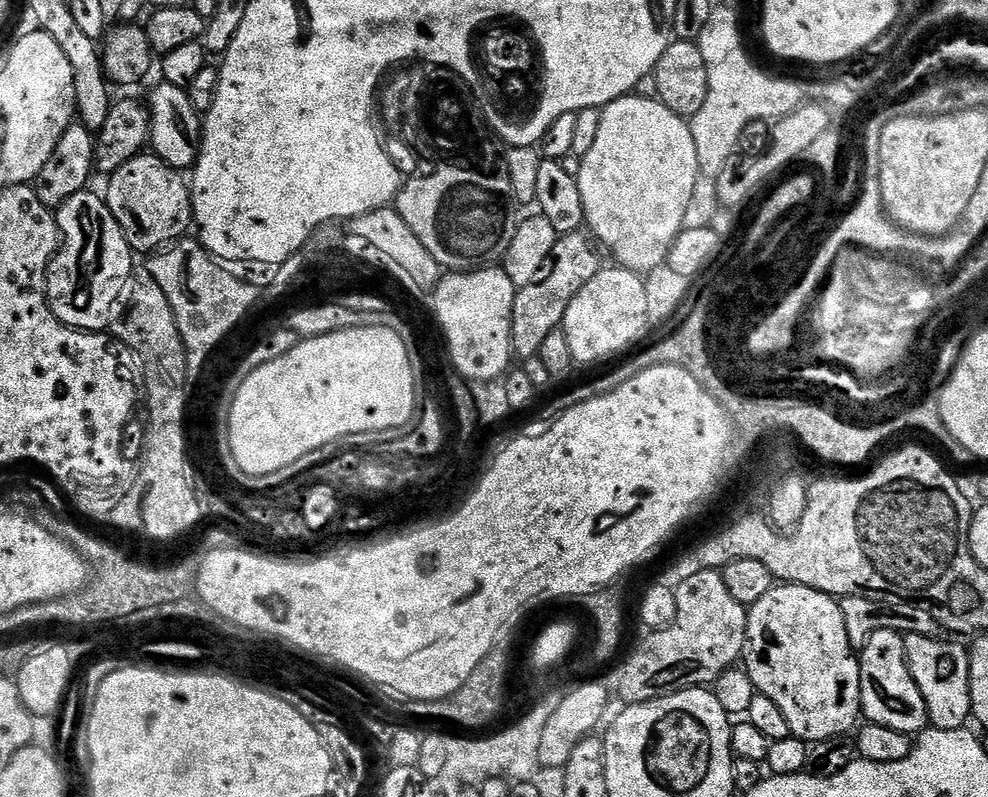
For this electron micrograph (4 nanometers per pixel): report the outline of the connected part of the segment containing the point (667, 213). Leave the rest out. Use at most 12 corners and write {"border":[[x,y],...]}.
{"border":[[644,94],[602,109],[575,173],[615,263],[668,259],[701,174],[689,121]]}

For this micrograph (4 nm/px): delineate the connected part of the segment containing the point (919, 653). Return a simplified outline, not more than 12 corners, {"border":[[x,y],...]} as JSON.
{"border":[[907,633],[906,658],[933,728],[972,716],[969,649]]}

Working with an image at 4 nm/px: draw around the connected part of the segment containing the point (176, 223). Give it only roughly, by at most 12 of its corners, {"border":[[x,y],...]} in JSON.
{"border":[[154,154],[107,177],[108,209],[148,254],[193,227],[192,189]]}

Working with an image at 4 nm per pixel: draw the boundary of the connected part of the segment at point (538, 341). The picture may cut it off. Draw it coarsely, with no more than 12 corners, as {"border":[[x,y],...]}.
{"border":[[587,231],[557,235],[564,284],[548,270],[514,298],[512,351],[521,361],[563,325],[602,267]]}

